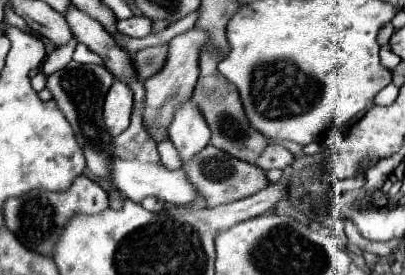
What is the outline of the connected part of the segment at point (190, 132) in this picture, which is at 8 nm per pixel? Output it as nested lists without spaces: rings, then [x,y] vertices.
[[[192,98],[184,100],[176,110],[168,134],[184,162],[208,146],[210,128],[206,128],[206,120],[202,120],[202,112],[198,112]]]

